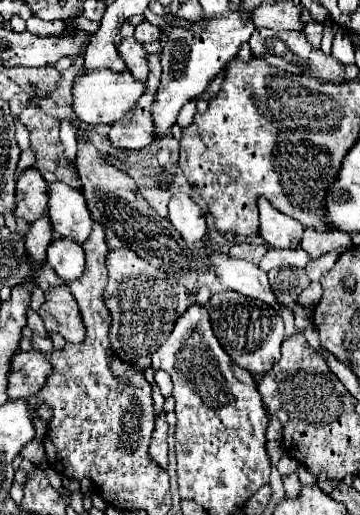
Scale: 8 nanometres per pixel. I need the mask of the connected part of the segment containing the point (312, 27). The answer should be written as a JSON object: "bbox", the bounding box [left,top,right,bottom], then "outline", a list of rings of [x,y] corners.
{"bbox":[304,22,324,48],"outline":[[[308,22],[306,28],[304,28],[304,34],[308,38],[308,42],[314,46],[314,48],[320,48],[320,40],[322,40],[322,30],[324,30],[324,24],[320,22]]]}

